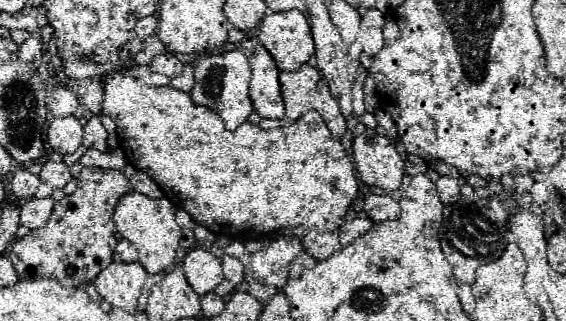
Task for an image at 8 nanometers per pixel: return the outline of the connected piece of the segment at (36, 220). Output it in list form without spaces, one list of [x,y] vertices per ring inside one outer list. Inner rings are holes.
[[[30,198],[22,208],[20,208],[20,224],[34,230],[34,228],[42,228],[54,208],[54,200],[52,198]]]

